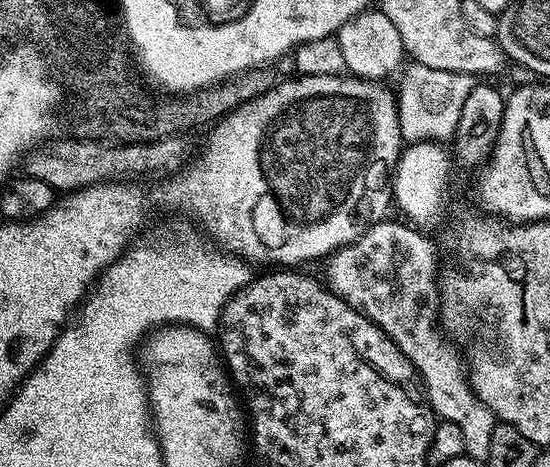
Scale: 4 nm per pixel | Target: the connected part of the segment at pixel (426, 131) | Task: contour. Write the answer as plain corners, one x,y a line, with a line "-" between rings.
412,62
410,66
402,72
403,80
397,86
399,128
404,140
450,140
461,121
461,105
465,105
465,97
469,97
469,93
477,85
476,76
449,73
445,69
429,69
429,65
417,62

